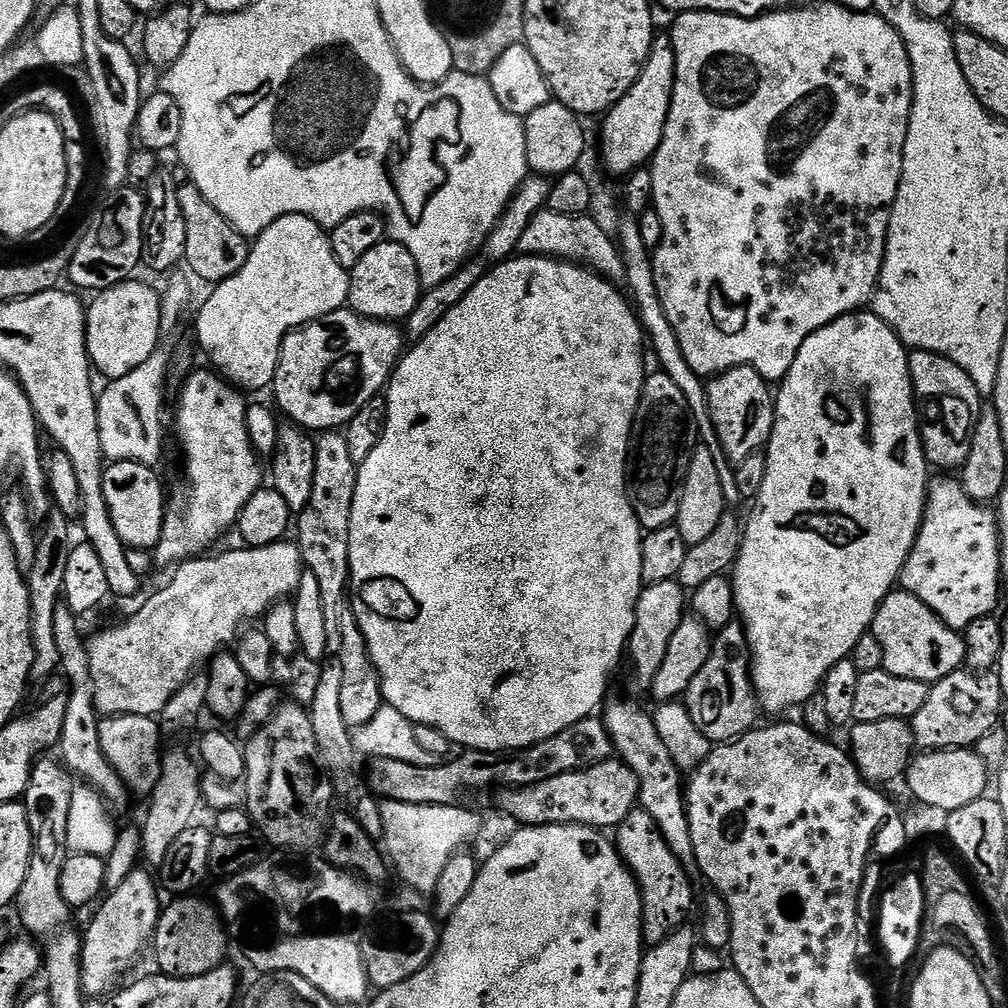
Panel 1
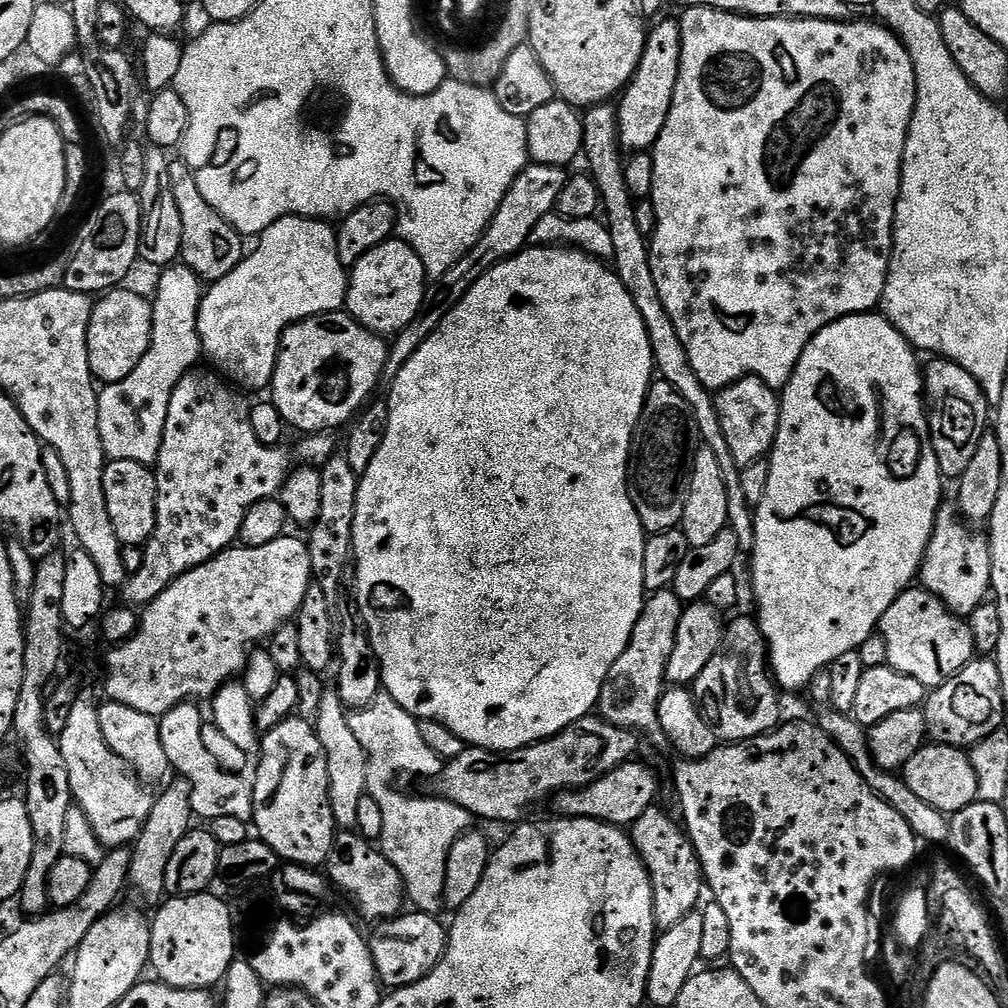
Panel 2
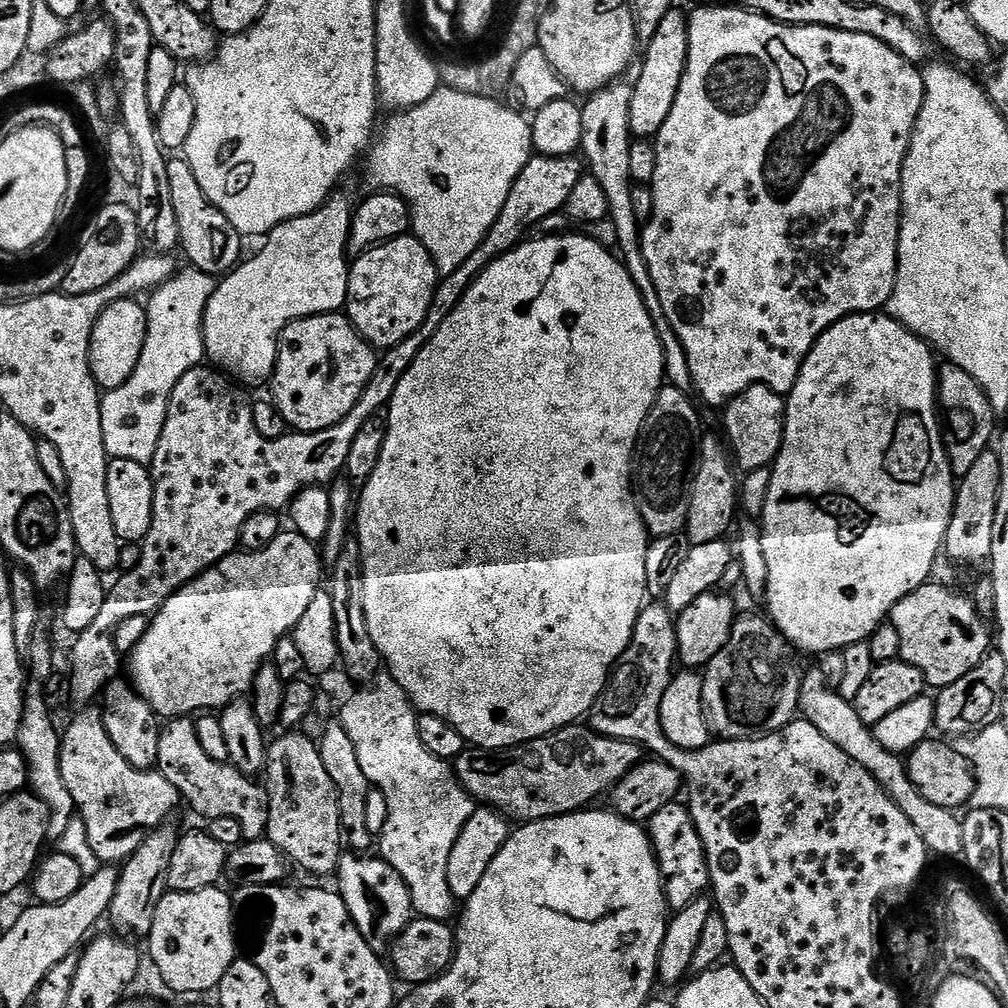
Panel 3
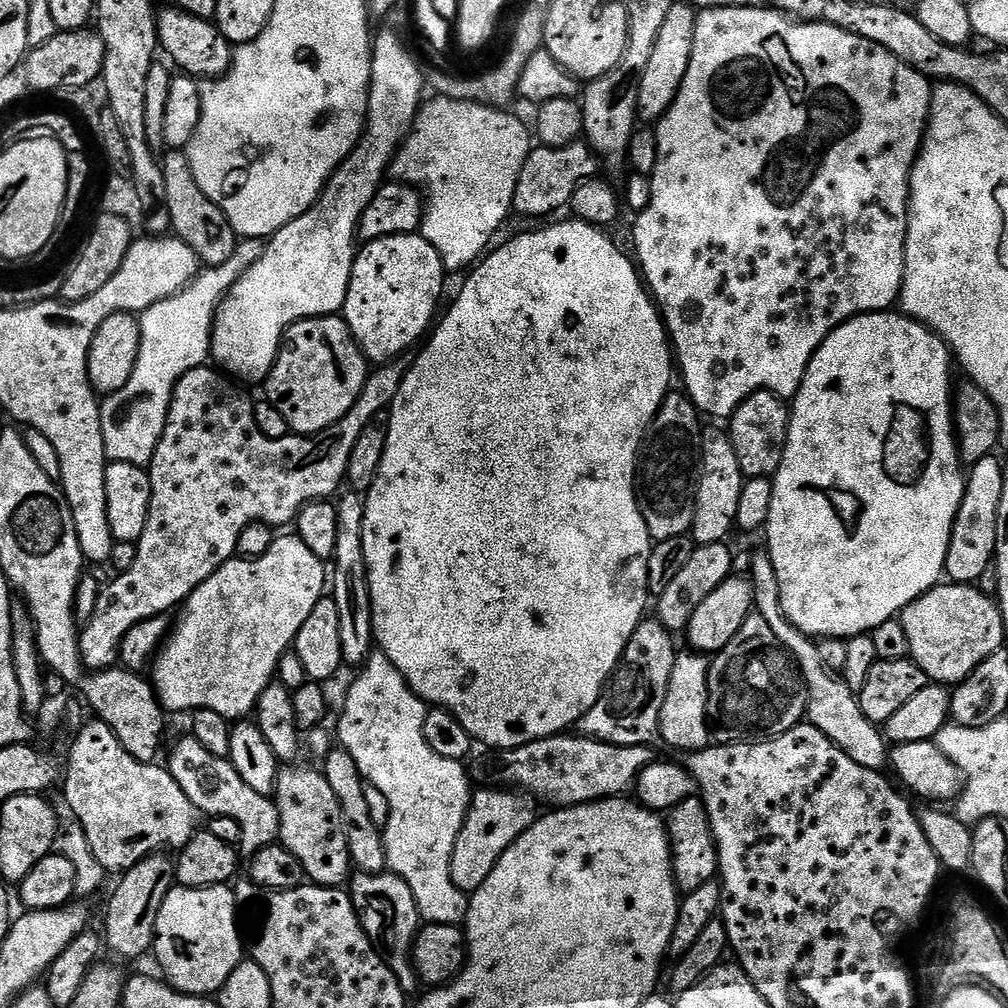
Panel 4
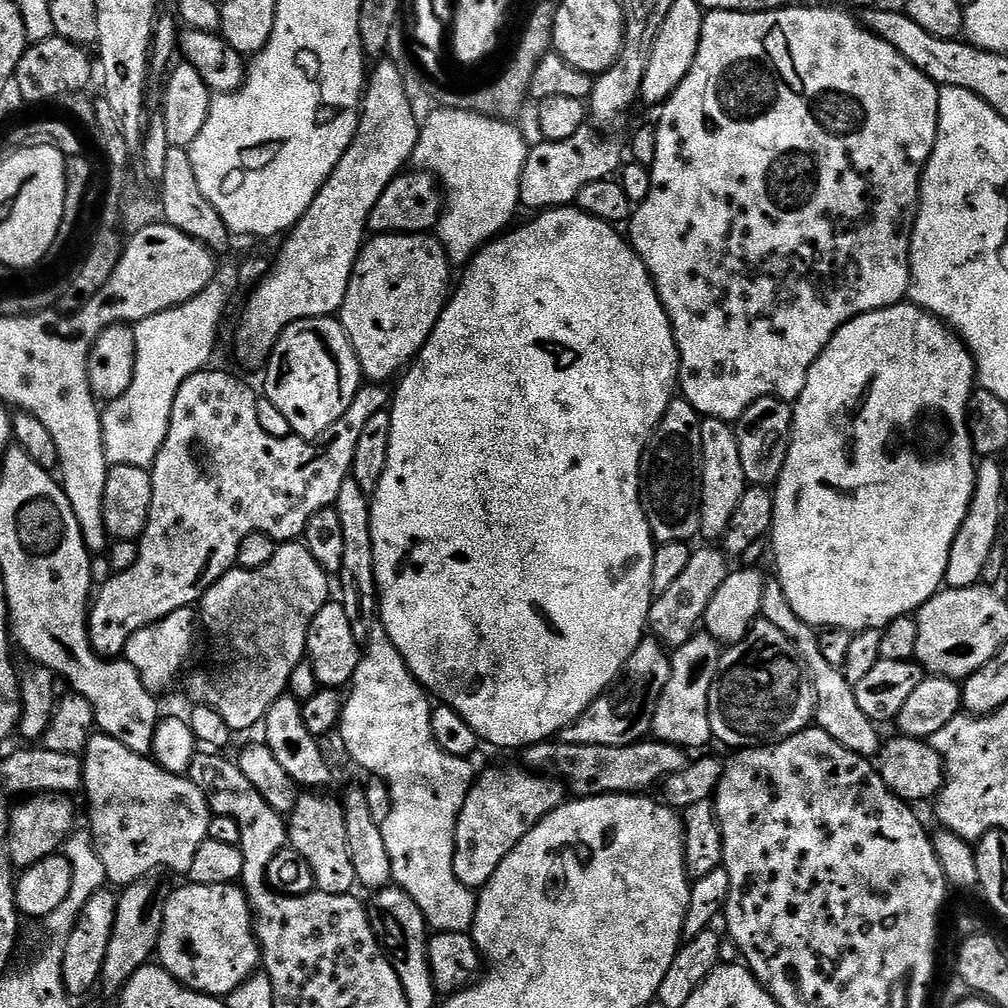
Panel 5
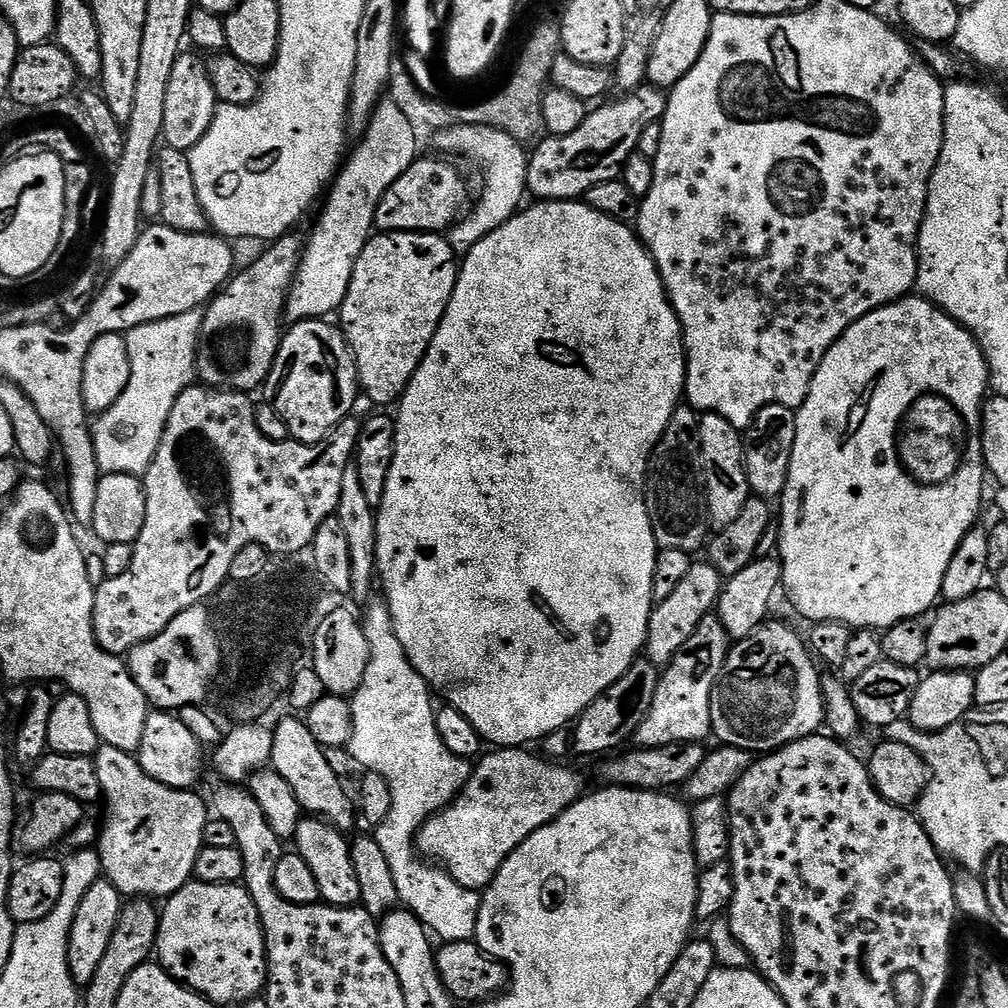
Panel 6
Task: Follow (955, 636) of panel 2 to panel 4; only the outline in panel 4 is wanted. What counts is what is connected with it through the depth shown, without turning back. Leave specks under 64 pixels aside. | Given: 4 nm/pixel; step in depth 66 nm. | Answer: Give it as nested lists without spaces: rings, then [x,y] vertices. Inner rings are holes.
[[[941,582],[922,594],[910,606],[906,606],[899,617],[902,630],[906,630],[906,638],[910,641],[908,651],[910,659],[928,675],[929,681],[940,686],[955,686],[965,680],[990,654],[1001,651],[1005,647],[1006,629],[1002,624],[1000,605],[995,599],[982,594],[979,587],[971,584],[954,584]]]

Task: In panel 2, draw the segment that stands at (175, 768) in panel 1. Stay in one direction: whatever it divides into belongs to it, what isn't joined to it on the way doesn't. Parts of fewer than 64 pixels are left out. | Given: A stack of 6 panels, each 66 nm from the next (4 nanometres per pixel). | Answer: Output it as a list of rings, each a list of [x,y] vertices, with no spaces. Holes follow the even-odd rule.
[[[173,779],[173,784],[165,790],[153,803],[150,818],[144,823],[140,837],[131,845],[132,861],[130,862],[129,876],[131,887],[136,887],[136,892],[146,903],[156,906],[161,903],[165,895],[166,865],[182,842],[184,835],[193,827],[194,813],[190,800],[190,785],[185,780]]]

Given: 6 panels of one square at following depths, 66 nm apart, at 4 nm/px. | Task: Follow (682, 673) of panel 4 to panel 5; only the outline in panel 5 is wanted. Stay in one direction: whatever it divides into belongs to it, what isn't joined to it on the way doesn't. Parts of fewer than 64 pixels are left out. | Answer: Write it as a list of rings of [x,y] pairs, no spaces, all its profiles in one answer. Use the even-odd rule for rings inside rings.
[[[707,634],[693,636],[690,642],[686,642],[671,653],[670,682],[666,682],[666,690],[662,690],[662,698],[658,698],[652,723],[651,735],[655,739],[667,744],[676,744],[685,750],[704,748],[708,743],[713,743],[708,699],[721,655],[722,645]]]

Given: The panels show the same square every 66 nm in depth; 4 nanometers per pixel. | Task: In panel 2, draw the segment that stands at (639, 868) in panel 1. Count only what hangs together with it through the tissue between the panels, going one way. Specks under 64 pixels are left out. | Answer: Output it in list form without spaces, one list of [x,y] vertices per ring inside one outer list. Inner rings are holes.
[[[653,806],[631,825],[630,835],[636,853],[640,855],[644,869],[652,879],[657,929],[663,930],[682,922],[686,914],[697,911],[701,903],[700,895],[706,892],[704,871],[700,868],[700,859],[687,831],[679,819],[671,820],[660,806]]]

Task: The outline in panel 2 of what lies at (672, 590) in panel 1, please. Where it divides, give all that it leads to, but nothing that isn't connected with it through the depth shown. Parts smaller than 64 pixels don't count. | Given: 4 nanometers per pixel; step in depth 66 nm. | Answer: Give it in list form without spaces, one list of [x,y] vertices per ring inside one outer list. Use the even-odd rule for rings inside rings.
[[[671,590],[651,593],[645,599],[642,614],[638,614],[638,622],[634,626],[634,634],[630,634],[626,650],[622,650],[614,662],[608,681],[602,686],[598,705],[600,719],[632,734],[641,732],[656,748],[669,747],[666,734],[658,722],[658,702],[666,691],[666,668],[670,653],[674,650],[681,611],[682,601]]]

